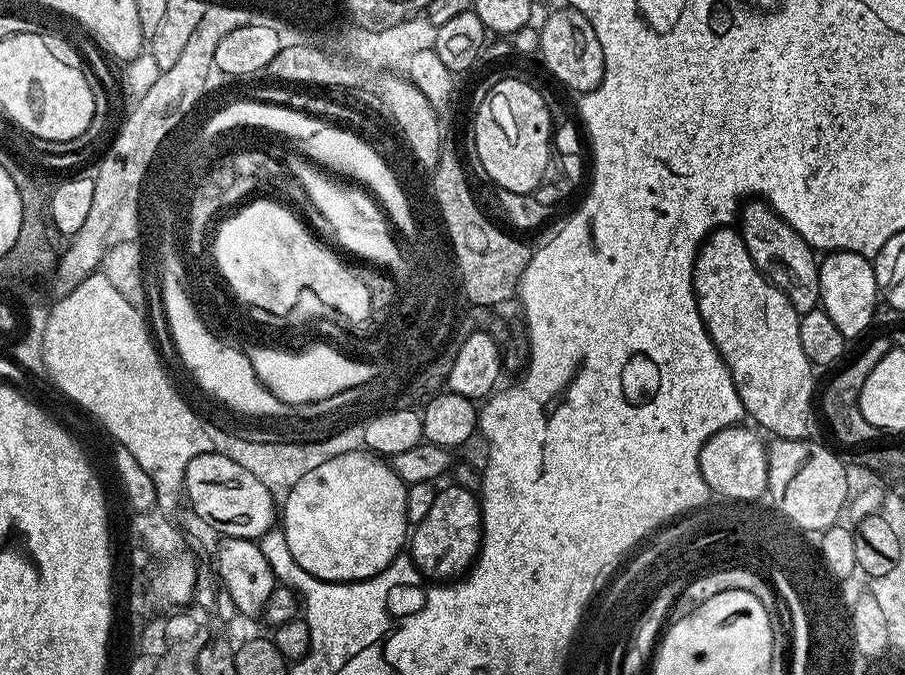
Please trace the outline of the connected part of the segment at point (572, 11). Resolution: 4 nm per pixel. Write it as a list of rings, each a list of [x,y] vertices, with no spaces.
[[[565,6],[554,11],[539,29],[539,57],[556,79],[580,96],[601,85],[605,76],[605,55],[594,28],[584,14],[574,7]]]

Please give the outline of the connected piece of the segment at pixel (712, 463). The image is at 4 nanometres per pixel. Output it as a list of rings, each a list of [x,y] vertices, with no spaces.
[[[744,427],[724,428],[711,436],[700,451],[700,469],[708,487],[721,498],[733,502],[756,502],[768,491],[768,449],[765,441],[760,441],[759,431],[751,432]]]

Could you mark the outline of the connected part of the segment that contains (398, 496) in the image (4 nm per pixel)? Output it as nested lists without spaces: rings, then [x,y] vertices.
[[[367,450],[338,454],[299,479],[298,484],[282,500],[284,544],[290,546],[292,560],[319,580],[365,580],[377,576],[401,555],[410,525],[406,518],[408,485],[394,474],[391,463]]]

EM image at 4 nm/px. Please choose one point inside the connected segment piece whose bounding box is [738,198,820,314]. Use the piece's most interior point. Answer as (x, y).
(781, 254)

